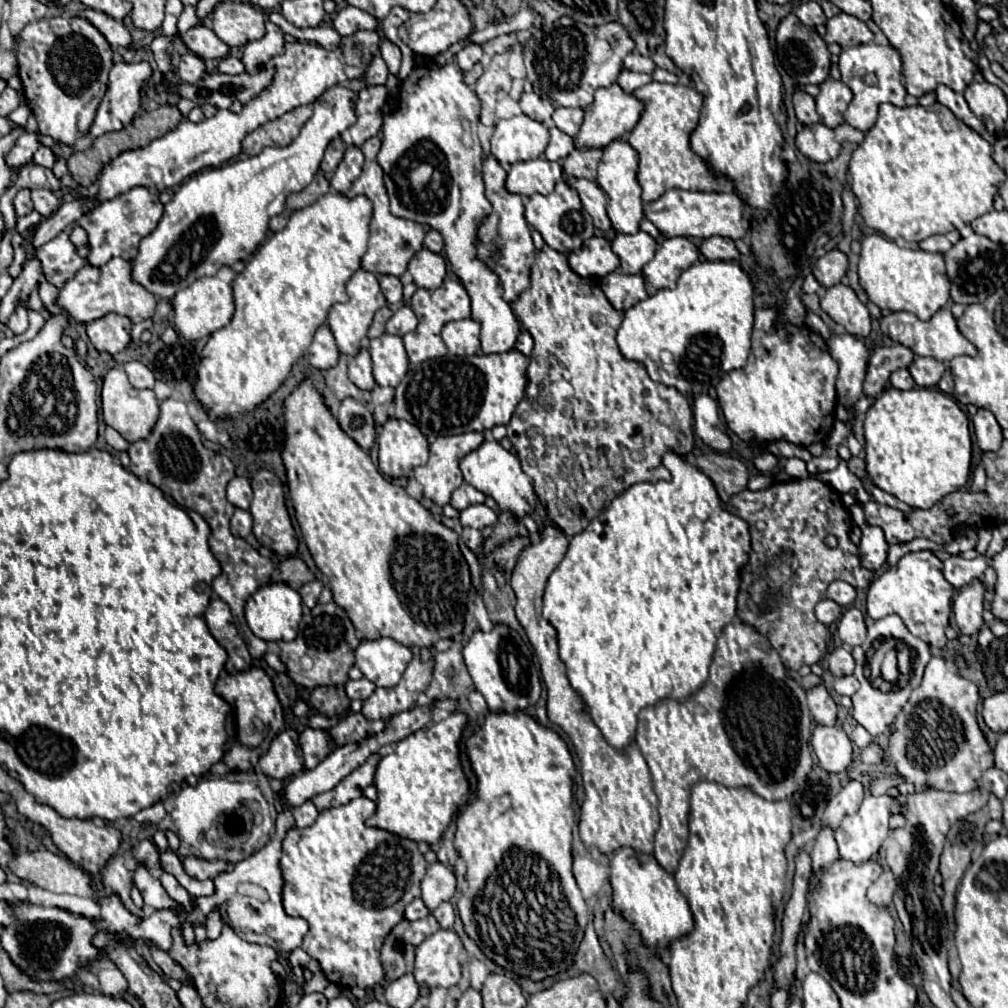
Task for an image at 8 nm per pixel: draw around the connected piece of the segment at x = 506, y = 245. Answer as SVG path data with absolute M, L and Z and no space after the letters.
M493 156L483 160L483 176L485 176L485 188L487 198L493 206L491 216L487 216L479 228L479 258L495 270L503 282L505 294L503 298L507 302L515 302L531 284L531 266L535 262L535 246L531 240L531 230L523 216L523 202L517 194L507 194L503 190L503 182L507 178L507 172L495 162Z

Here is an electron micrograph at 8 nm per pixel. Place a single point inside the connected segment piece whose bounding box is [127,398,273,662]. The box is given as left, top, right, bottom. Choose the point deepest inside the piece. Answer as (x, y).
(173, 459)

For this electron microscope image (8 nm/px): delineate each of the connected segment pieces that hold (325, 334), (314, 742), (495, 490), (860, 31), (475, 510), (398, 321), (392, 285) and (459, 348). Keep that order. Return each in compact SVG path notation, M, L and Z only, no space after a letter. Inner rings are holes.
M327 324L319 326L319 330L315 332L315 338L313 338L305 358L317 370L329 370L337 364L339 350L335 346L335 338L333 338L331 328Z
M305 728L299 734L299 746L303 752L303 762L307 770L313 770L327 754L335 750L335 744L327 730L315 730L315 728Z
M485 440L477 450L469 452L461 460L461 472L465 482L475 486L483 494L491 496L497 502L501 512L511 512L511 516L517 520L535 512L537 496L535 496L531 478L527 478L527 474L521 470L519 458L509 450L505 450L497 440Z
M837 14L827 22L827 34L825 42L833 44L837 42L841 48L857 46L857 44L867 44L873 40L873 32L867 28L865 22L851 18L849 14Z
M475 504L475 506L465 508L459 518L461 518L463 526L483 530L485 526L493 526L497 522L497 512L487 508L485 504Z
M401 306L387 322L387 332L395 334L395 336L405 336L407 332L411 332L415 328L417 328L417 316L413 314L413 310L409 306Z
M379 276L379 284L381 284L381 290L383 290L383 296L387 298L389 304L397 304L401 302L401 280L395 278L395 276Z
M471 318L447 322L441 334L447 350L457 356L473 356L479 352L479 324Z

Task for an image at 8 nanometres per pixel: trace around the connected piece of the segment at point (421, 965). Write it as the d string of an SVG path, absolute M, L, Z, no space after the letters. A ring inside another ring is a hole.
M443 928L437 930L415 952L413 976L415 976L417 984L421 988L437 988L437 986L451 988L451 986L455 986L461 980L461 962L459 962L461 950L463 950L463 944L453 930L443 930Z

